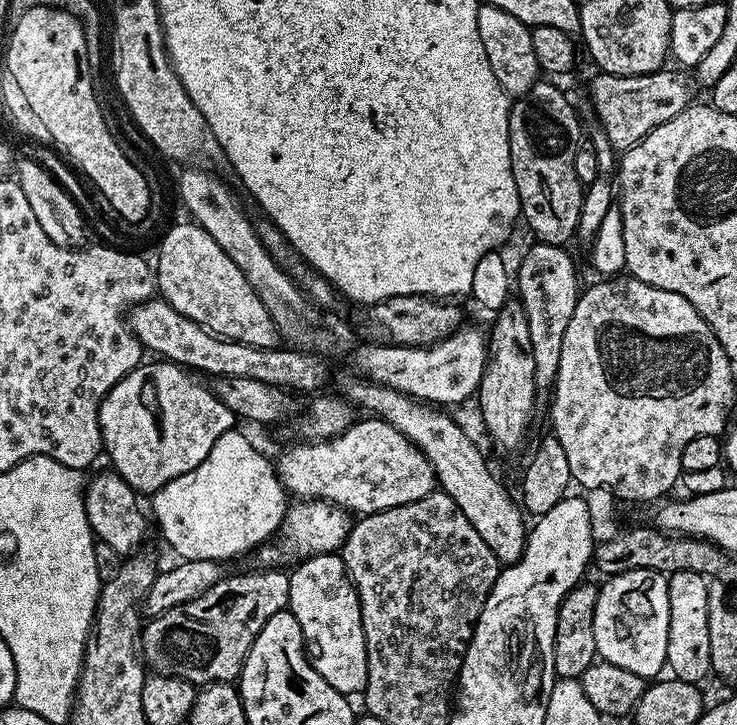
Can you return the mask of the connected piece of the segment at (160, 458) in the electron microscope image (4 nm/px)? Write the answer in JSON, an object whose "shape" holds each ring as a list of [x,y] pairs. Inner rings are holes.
{"shape":[[[142,362],[130,374],[123,376],[104,396],[100,404],[100,433],[104,439],[103,451],[112,459],[111,467],[138,494],[157,492],[166,482],[186,474],[199,466],[206,454],[214,450],[214,442],[222,434],[237,427],[238,418],[212,393],[211,387],[199,375],[171,362]]]}

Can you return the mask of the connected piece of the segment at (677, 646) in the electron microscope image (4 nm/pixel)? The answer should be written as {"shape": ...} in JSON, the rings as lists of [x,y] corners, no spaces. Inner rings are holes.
{"shape":[[[673,572],[668,576],[670,634],[666,642],[666,668],[675,679],[694,685],[699,685],[712,672],[708,585],[706,577],[697,572]]]}

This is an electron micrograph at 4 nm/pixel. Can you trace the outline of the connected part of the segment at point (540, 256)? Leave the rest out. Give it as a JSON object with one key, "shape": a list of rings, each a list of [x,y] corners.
{"shape":[[[539,242],[533,245],[521,258],[520,269],[517,272],[515,269],[514,292],[526,314],[526,330],[530,330],[537,389],[548,390],[556,383],[558,358],[562,356],[562,338],[566,338],[566,326],[570,326],[570,318],[582,288],[576,277],[576,264],[567,247]]]}

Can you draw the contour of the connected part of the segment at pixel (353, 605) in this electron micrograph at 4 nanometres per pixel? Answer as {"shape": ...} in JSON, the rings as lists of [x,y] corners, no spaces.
{"shape":[[[321,554],[301,560],[288,577],[290,594],[287,611],[298,618],[302,626],[304,650],[308,660],[334,690],[345,694],[363,693],[368,681],[368,655],[362,630],[360,599],[348,579],[348,567],[340,554]]]}

